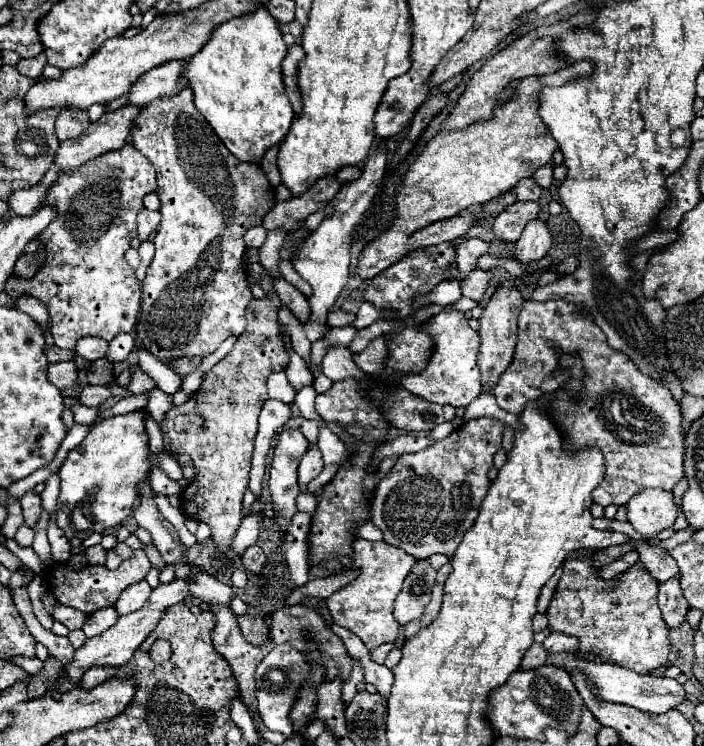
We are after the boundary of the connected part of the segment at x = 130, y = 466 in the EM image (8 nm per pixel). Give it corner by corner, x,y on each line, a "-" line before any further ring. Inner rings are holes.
140,411
104,419
78,447
68,453
60,467
60,505
56,509
56,523
66,531
68,539
88,539
92,533
104,533
130,515
138,495
136,483
142,481
150,471
146,455
148,435
144,429
144,415
-
64,503
66,509
62,507
-
76,511
88,519
86,529
76,529
72,521

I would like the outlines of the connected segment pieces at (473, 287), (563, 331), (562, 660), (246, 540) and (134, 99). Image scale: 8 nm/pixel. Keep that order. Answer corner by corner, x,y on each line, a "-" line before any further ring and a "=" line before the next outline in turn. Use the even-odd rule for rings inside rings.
474,269
466,279
460,281
460,289
462,289
462,295
464,297
470,297
474,301
480,301
486,287
488,287
488,275
486,271
480,271
480,269
=
562,299
524,303
518,317
514,359
492,389
498,405
508,413
518,415
528,401
540,399
546,391
558,391
568,375
556,373
558,355
554,353
554,347
562,347
562,351
568,353
578,351
588,375
582,399
554,393
550,409
570,447
598,447
606,457
604,481
594,491
594,503
602,507
612,503
624,505
644,489
672,491
684,477
684,429
676,399
670,389
652,377
642,375
626,355
614,351
592,319
578,319
574,313
578,313
576,305
=
548,653
546,663
560,667
568,673
574,669
582,671
582,675
586,675
586,681
596,685
598,697
608,703
624,703
624,705
636,707
646,713
666,713
668,709
672,709
684,701
684,687
676,679
656,677
656,675
638,675
630,669
624,669
624,667
618,667
612,663
594,663
594,661
580,659
574,653
=
248,515
242,519
240,529
232,541
232,553
242,555
250,545
258,539
258,527
260,527
260,515
=
170,61
162,67
154,67
154,71
148,71
146,75
142,75
142,79
138,79
138,83
134,83
134,87
130,87
128,103
146,107
154,99
174,97
178,91
182,91
182,87
186,87
186,79
180,75
180,69
180,61

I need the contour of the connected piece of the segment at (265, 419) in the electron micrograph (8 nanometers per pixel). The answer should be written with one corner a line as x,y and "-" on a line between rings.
268,399
262,407
260,413
260,423
258,423
258,435
256,435
256,449
252,455
252,471
250,471
250,491
258,497
260,495
260,483
264,479
264,469
266,469
266,455
272,443
272,437
286,425
290,419
290,405

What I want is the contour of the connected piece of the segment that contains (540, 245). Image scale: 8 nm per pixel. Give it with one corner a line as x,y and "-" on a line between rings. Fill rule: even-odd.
532,219
524,231
522,237
516,241
516,259
522,263
530,263
530,261
538,261
542,259
548,249
552,247
552,235
548,231
546,221
542,219

